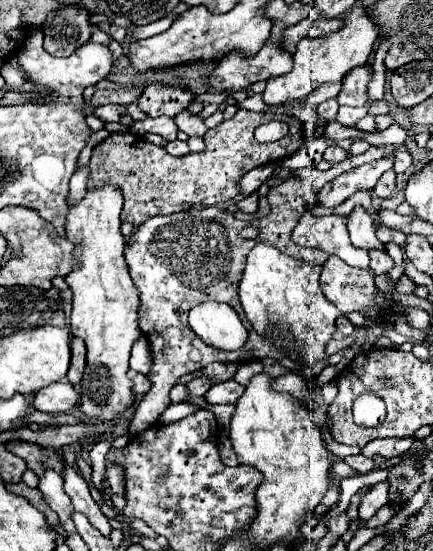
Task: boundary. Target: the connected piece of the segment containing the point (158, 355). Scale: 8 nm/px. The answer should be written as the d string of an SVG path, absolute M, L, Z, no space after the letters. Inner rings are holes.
M211 206L149 218L131 234L129 244L125 246L125 258L131 270L131 278L141 294L139 326L149 340L153 364L147 376L153 382L153 388L137 404L135 418L129 424L129 434L139 434L157 422L163 410L171 404L169 390L183 374L199 370L211 362L245 364L267 356L275 360L281 360L285 356L285 352L279 352L279 348L275 348L271 340L259 336L254 329L251 330L251 326L247 326L237 288L245 268L245 254L251 250L251 246L255 246L255 240L239 238L237 232L241 230L241 226L243 222L235 220L227 210ZM207 300L225 302L237 310L237 314L249 328L249 336L243 348L235 352L223 352L219 348L203 344L203 340L195 336L195 332L187 324L187 312Z

